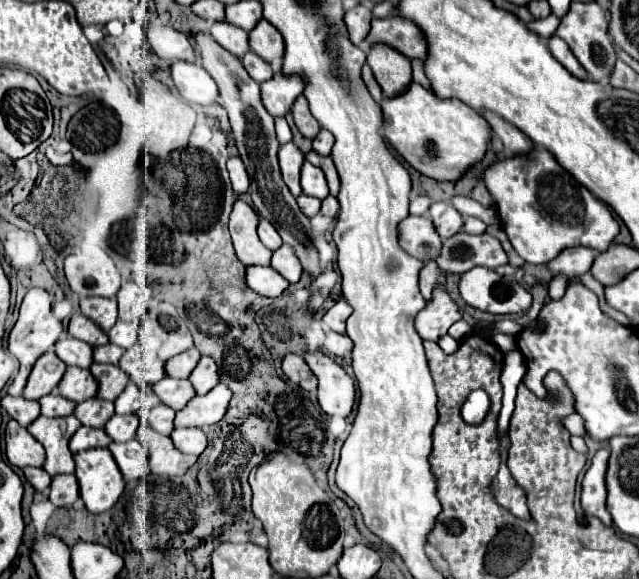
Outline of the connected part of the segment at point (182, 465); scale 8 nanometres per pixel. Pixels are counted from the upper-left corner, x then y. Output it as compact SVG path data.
M141 424L137 438L147 448L151 458L151 474L157 476L183 476L195 462L197 456L183 454L173 446L173 440L169 436L163 436L155 432L151 426Z

